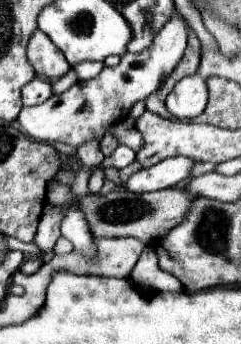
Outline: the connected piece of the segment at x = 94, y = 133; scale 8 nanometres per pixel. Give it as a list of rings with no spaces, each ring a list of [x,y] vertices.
[[[172,17],[154,37],[152,45],[148,49],[144,49],[142,53],[124,53],[120,63],[116,67],[104,67],[102,73],[96,79],[90,81],[82,81],[72,85],[68,91],[64,91],[62,95],[52,95],[48,101],[34,105],[34,107],[24,107],[20,111],[18,123],[28,131],[28,135],[36,141],[44,141],[44,143],[64,143],[70,145],[74,149],[78,149],[80,145],[88,143],[88,141],[102,141],[102,137],[106,135],[106,127],[112,123],[118,123],[122,119],[128,117],[130,109],[138,103],[144,101],[148,95],[156,93],[162,85],[162,81],[174,71],[174,67],[180,63],[184,49],[186,49],[186,37],[188,37],[188,23],[182,17]]]

